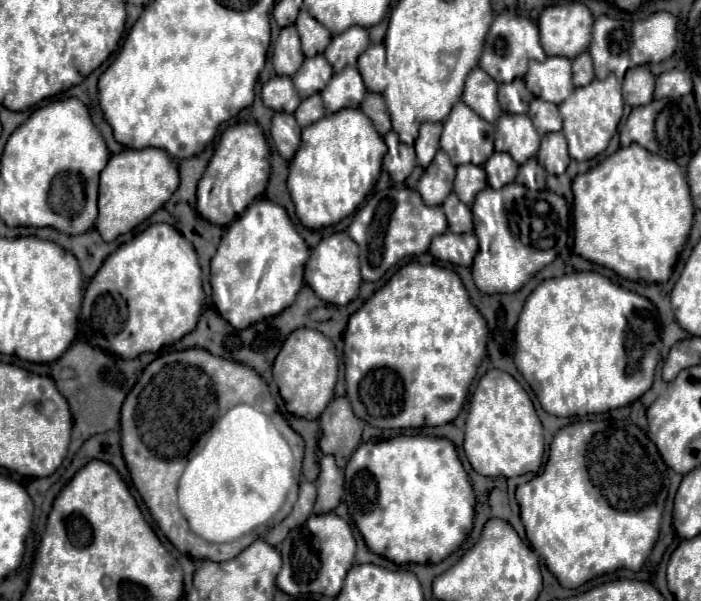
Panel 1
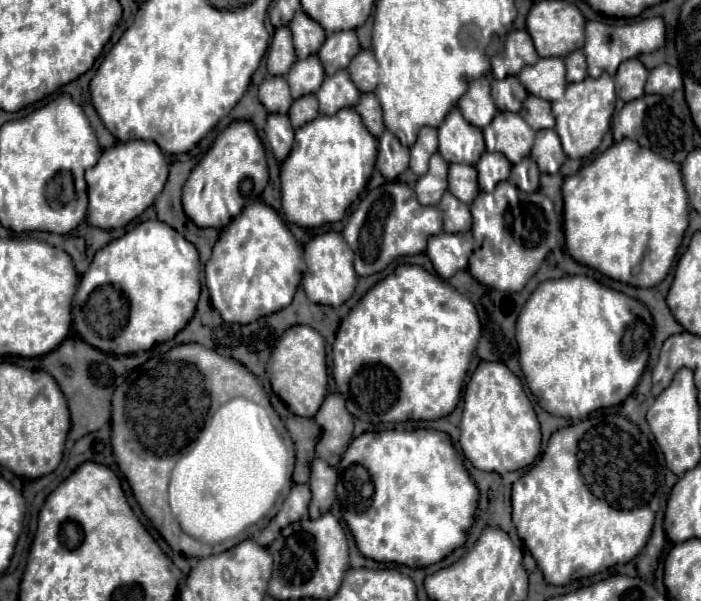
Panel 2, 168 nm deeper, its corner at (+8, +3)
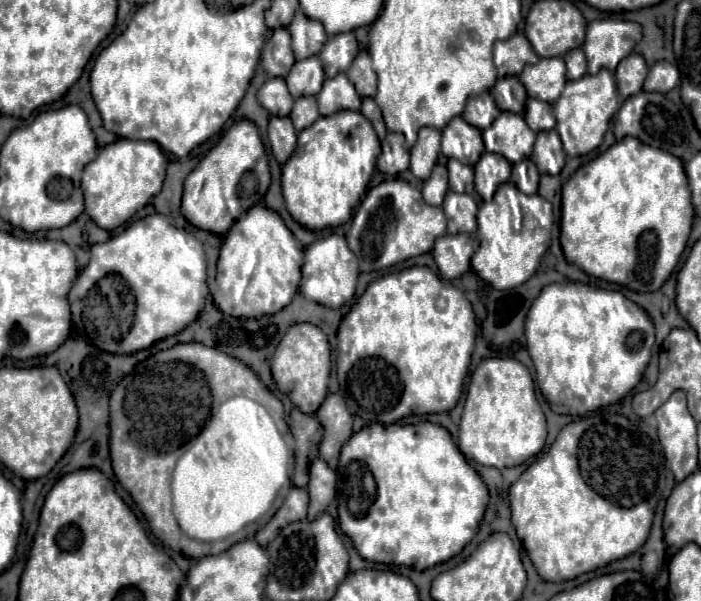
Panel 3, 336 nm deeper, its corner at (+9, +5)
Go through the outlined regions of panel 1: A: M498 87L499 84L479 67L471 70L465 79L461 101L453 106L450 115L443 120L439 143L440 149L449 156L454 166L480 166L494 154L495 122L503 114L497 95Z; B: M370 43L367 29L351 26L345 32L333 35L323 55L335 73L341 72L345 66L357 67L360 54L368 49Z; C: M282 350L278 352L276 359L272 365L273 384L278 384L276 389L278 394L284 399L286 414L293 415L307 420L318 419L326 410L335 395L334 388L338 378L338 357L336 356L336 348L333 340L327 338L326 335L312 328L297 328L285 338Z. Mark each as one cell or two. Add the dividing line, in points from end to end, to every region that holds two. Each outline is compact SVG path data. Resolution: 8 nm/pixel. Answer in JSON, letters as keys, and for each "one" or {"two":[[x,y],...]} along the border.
{"A":{"two":[[461,101],[483,119],[494,123]]},"B":"one","C":"one"}

